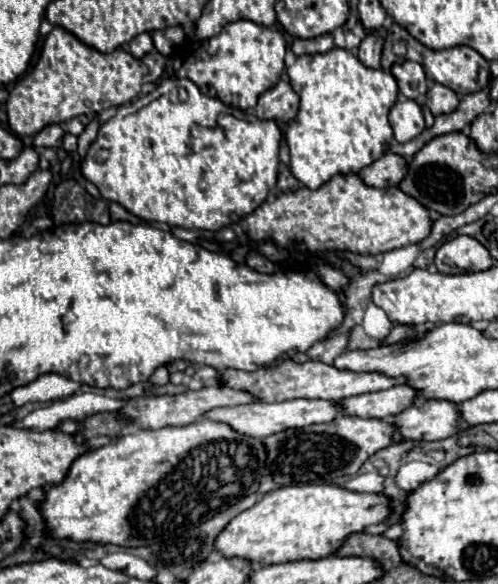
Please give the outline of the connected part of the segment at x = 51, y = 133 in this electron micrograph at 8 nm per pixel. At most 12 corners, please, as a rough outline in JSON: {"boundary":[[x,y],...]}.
{"boundary":[[49,125],[33,139],[35,147],[61,147],[65,131]]}

